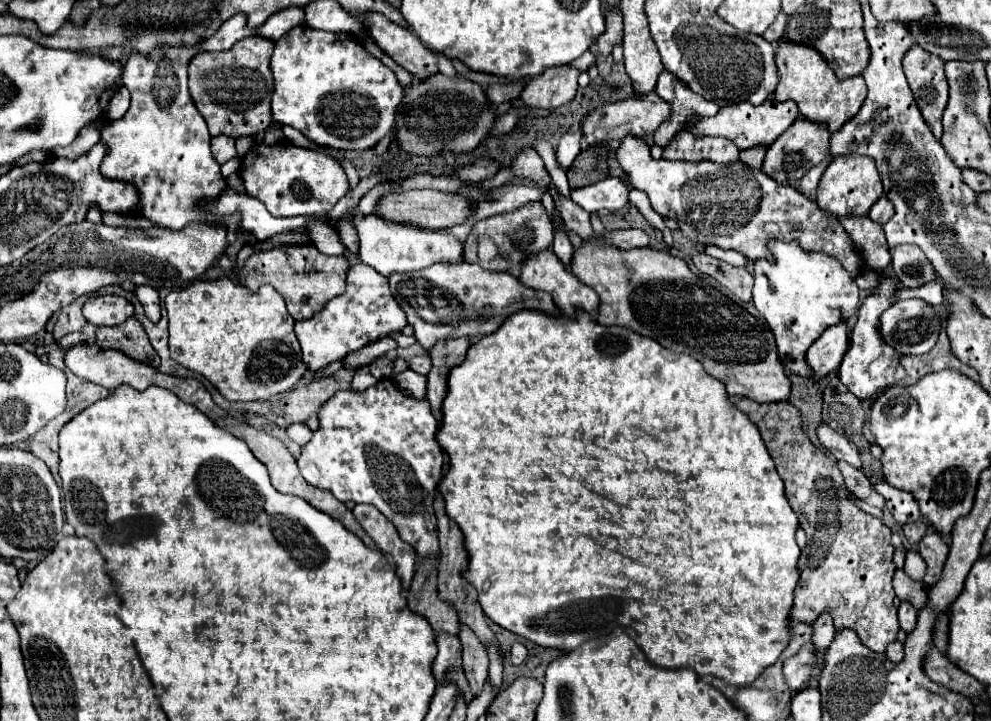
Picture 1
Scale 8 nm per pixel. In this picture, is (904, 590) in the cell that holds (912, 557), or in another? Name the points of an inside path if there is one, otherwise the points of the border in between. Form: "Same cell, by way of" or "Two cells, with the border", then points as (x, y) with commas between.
Two cells, with the border (903, 569), (907, 573), (907, 576), (911, 578), (911, 580), (919, 582), (923, 581)

